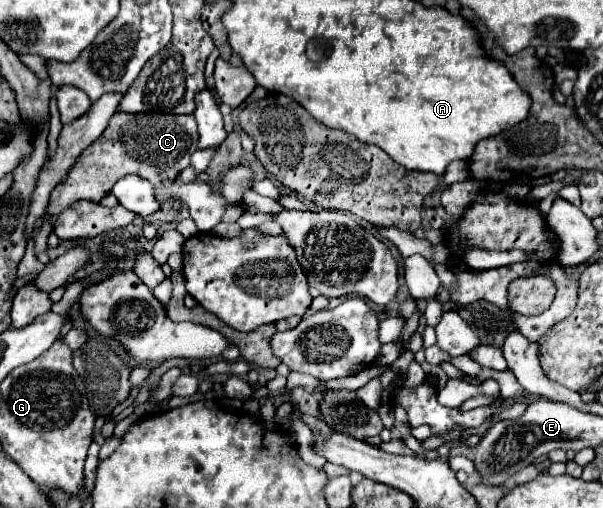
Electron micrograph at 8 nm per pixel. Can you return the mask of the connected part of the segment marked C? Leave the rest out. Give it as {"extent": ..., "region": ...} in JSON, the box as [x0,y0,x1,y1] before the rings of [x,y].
{"extent":[45,113,199,225],"region":[[[115,113],[103,135],[79,155],[67,179],[53,189],[45,215],[51,221],[51,225],[55,225],[55,219],[63,209],[67,209],[79,199],[99,203],[99,199],[111,191],[117,179],[131,173],[151,181],[153,185],[159,183],[159,179],[175,179],[189,165],[191,155],[197,151],[197,143],[199,131],[193,115]]]}

